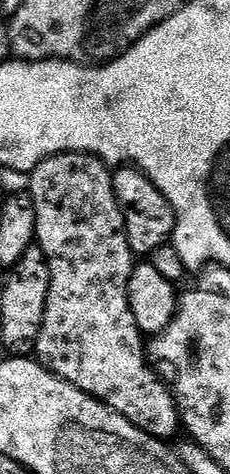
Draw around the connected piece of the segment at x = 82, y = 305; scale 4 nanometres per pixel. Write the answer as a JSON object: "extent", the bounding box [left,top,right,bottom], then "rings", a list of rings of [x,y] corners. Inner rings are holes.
{"extent":[28,151,179,441],"rings":[[[78,151],[50,155],[31,172],[28,193],[35,201],[35,243],[49,266],[49,292],[35,344],[37,362],[131,421],[140,431],[169,441],[179,431],[179,416],[172,391],[158,378],[147,358],[146,340],[131,313],[129,282],[135,256],[127,241],[119,201],[113,192],[113,171],[96,155],[81,155]]]}

